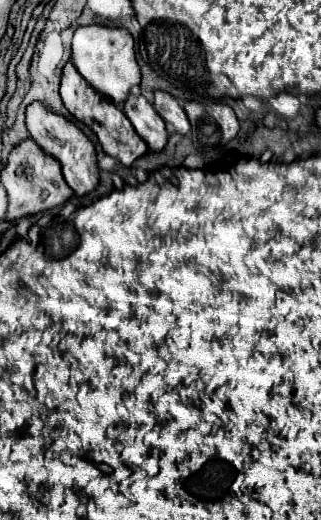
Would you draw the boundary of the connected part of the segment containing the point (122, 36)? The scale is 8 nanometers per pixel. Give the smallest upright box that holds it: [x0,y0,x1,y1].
[72,25,140,105]

